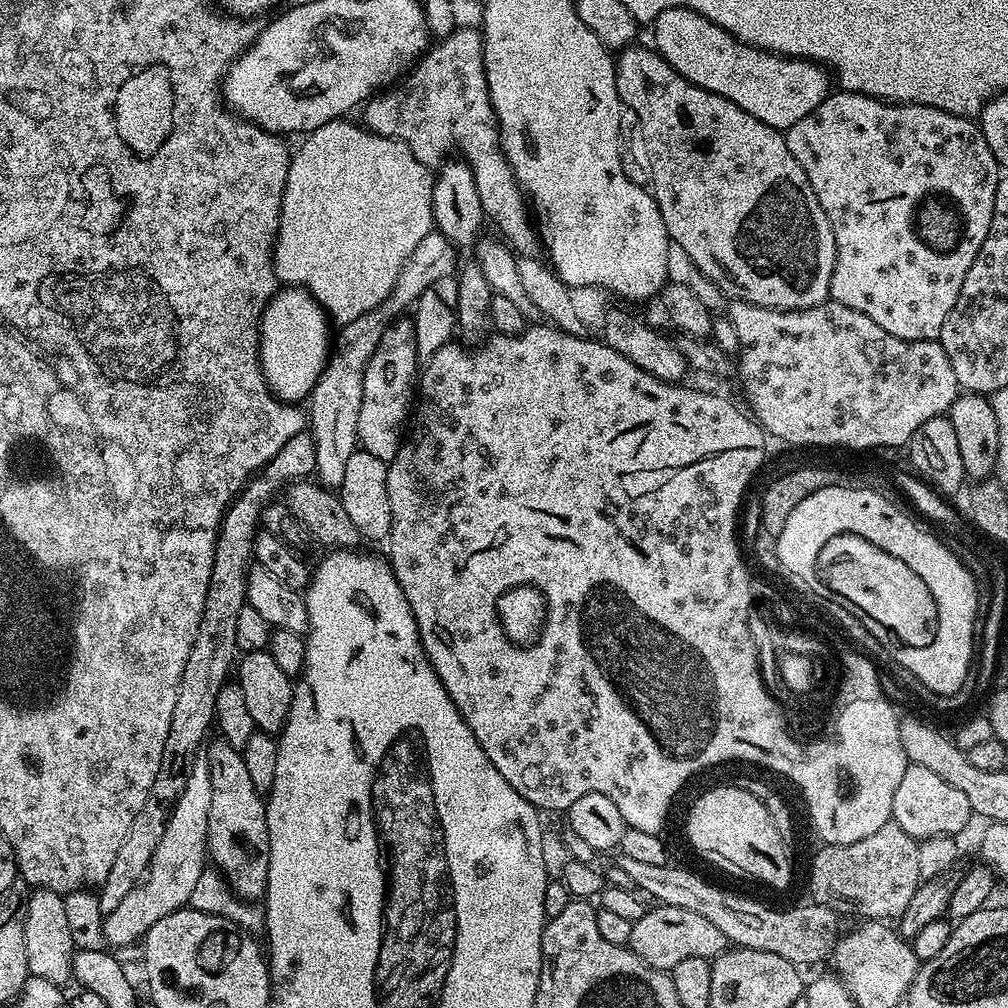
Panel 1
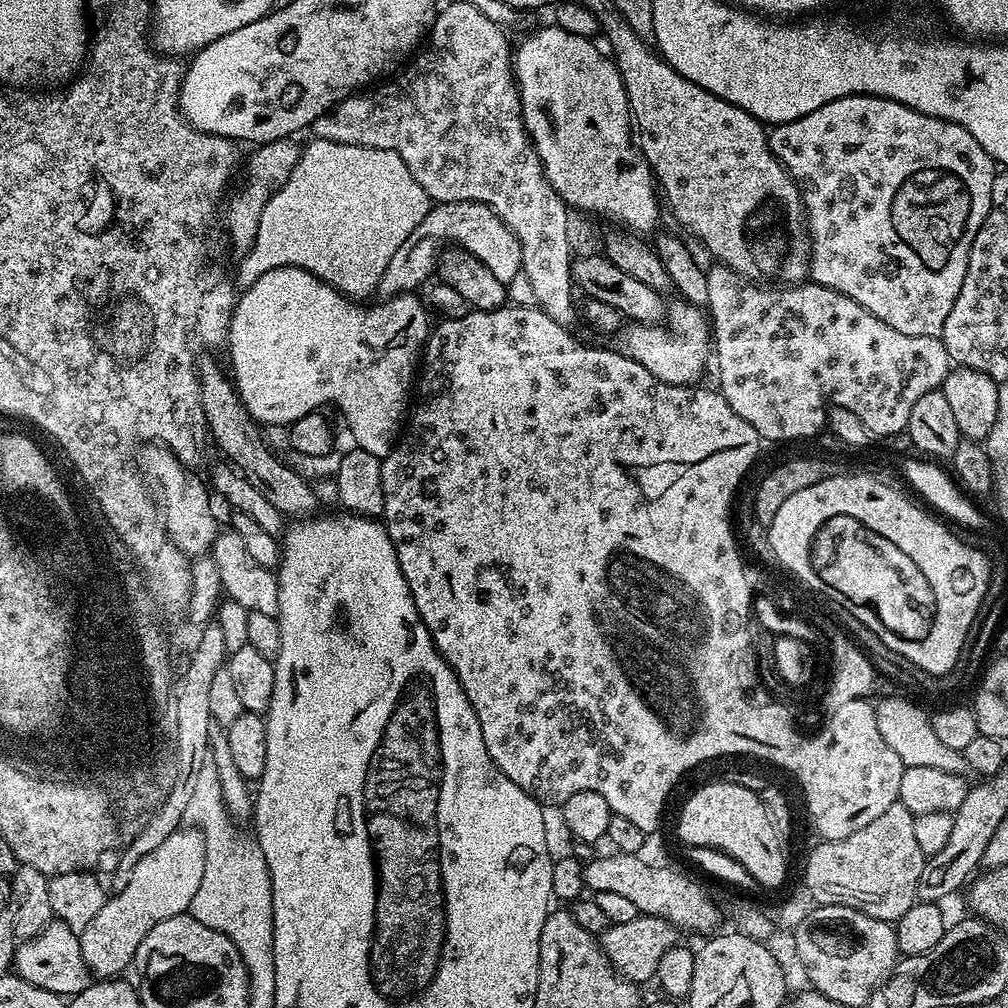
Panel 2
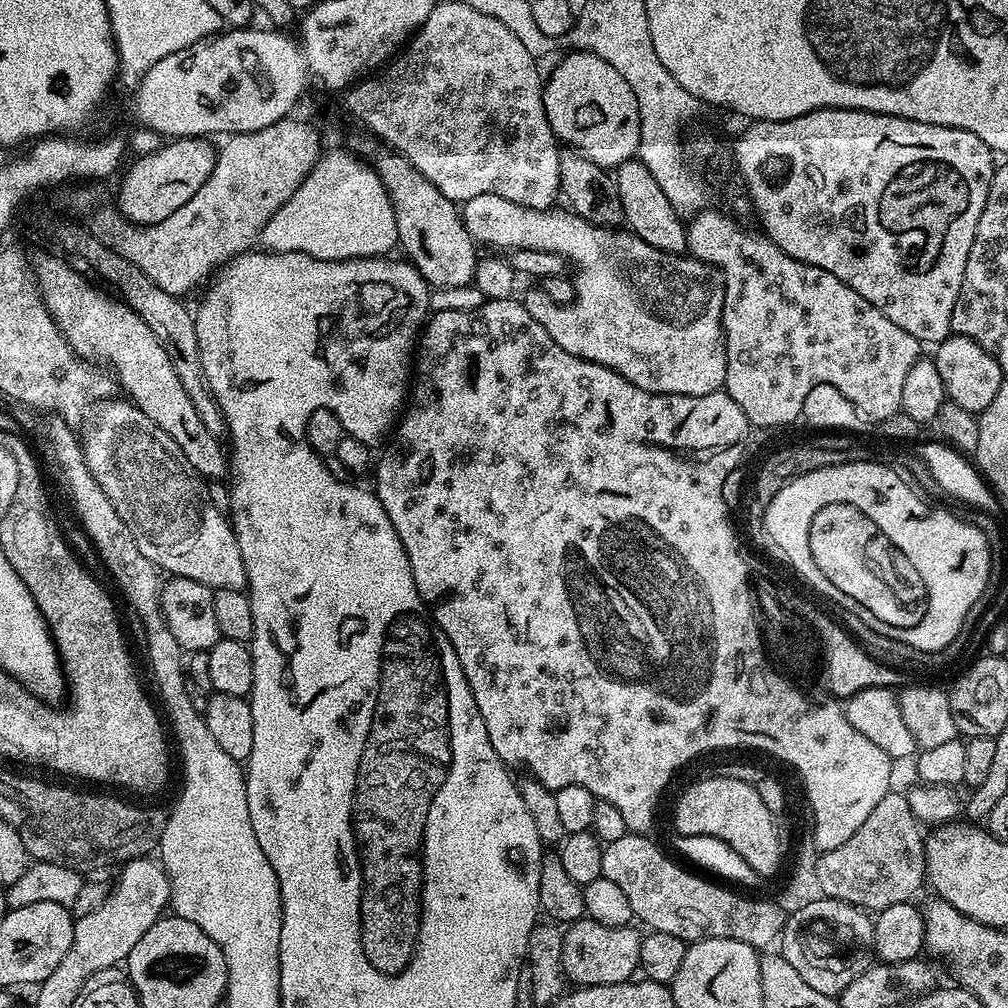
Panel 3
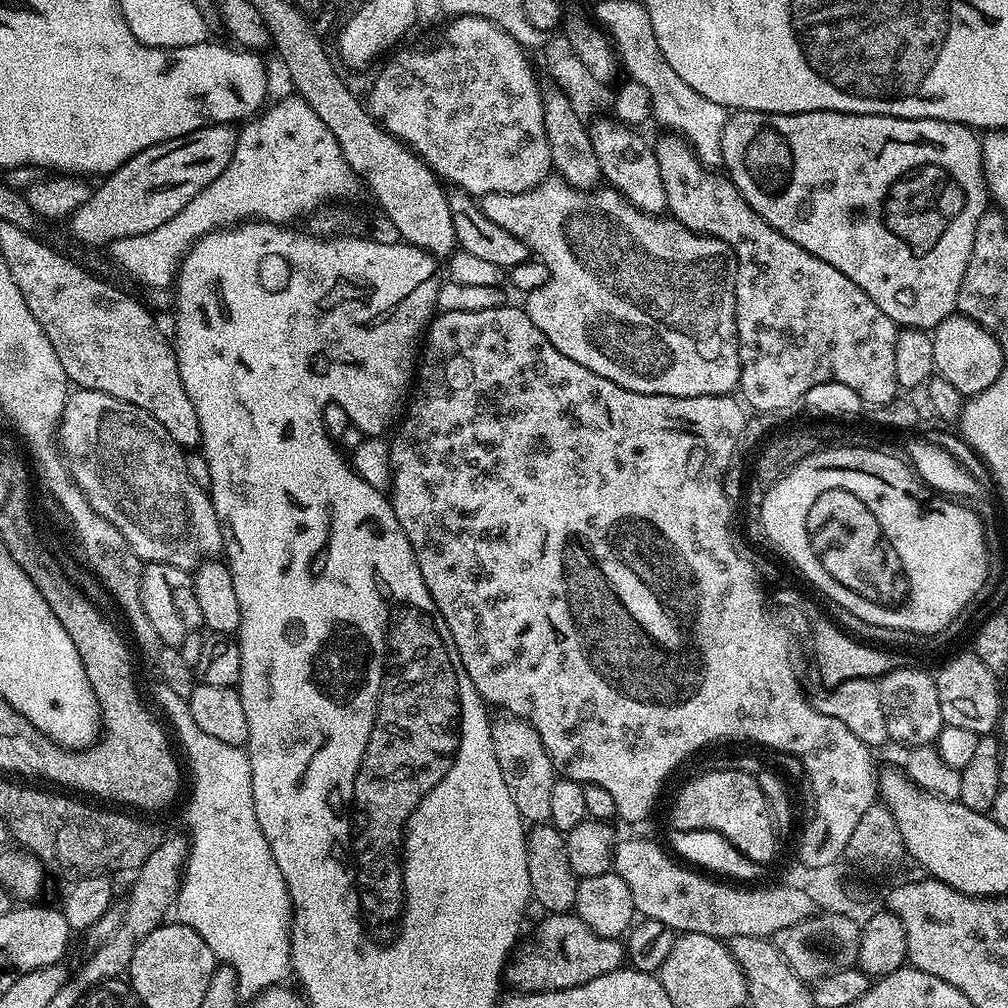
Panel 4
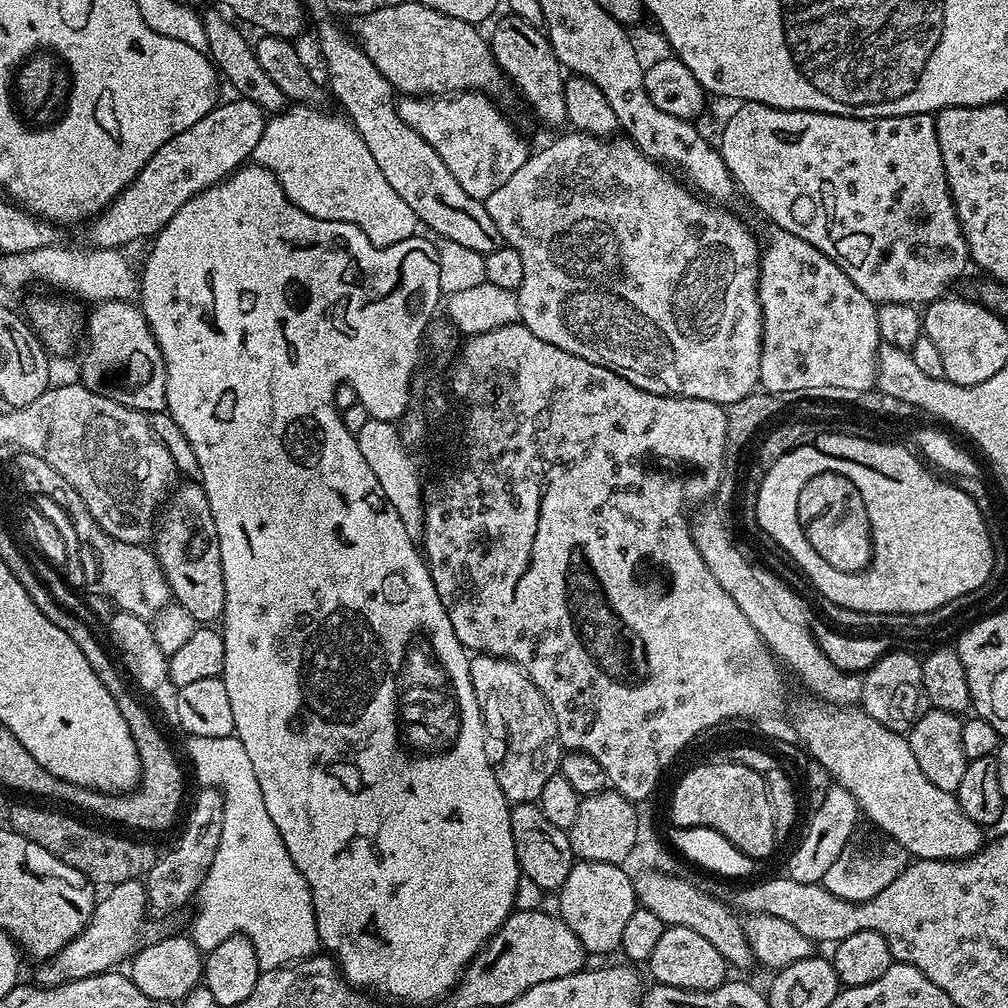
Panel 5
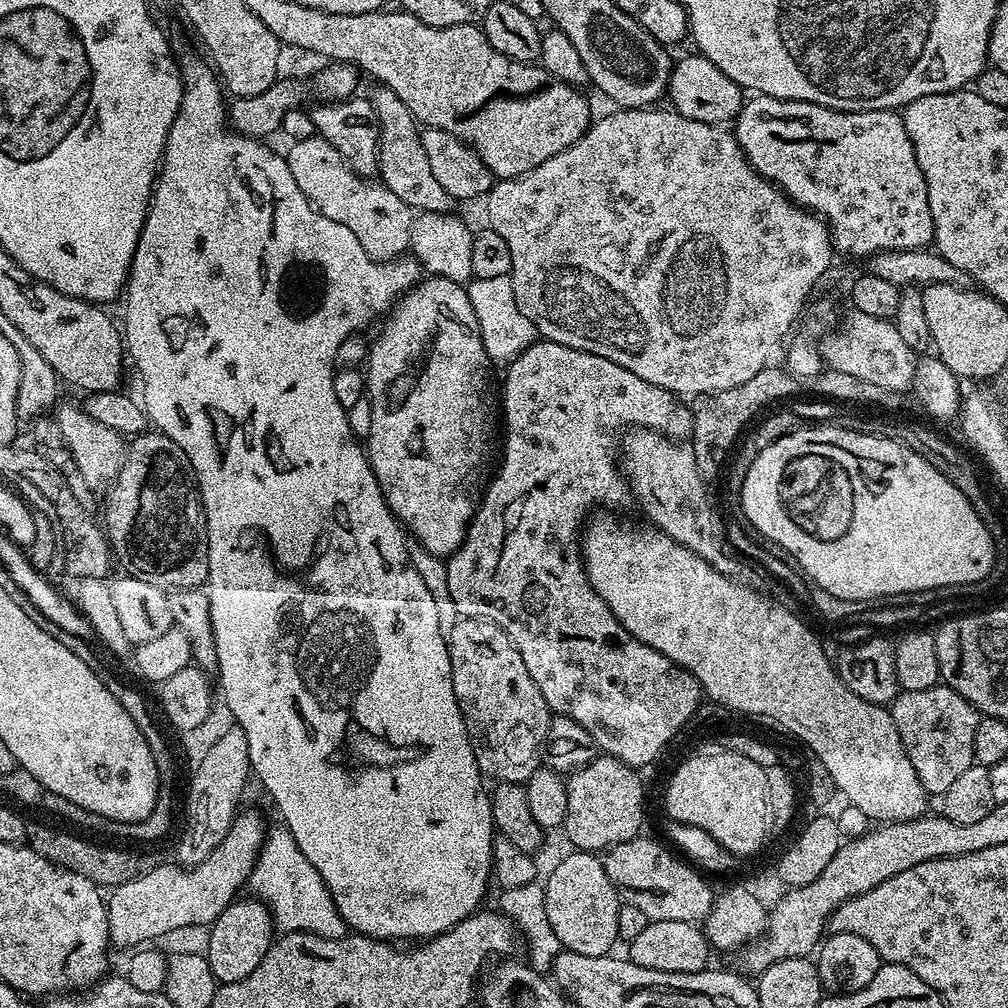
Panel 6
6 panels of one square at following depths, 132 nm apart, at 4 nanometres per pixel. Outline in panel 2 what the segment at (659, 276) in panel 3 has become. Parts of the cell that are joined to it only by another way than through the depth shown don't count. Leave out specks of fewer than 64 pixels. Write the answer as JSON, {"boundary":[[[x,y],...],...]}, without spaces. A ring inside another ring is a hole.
{"boundary":[[[474,200],[445,204],[436,202],[429,207],[426,218],[422,218],[414,234],[410,234],[410,238],[406,238],[406,242],[398,246],[394,258],[390,258],[386,270],[382,270],[382,278],[378,282],[376,292],[384,298],[415,293],[419,284],[429,283],[428,275],[431,272],[433,275],[441,249],[455,244],[474,254],[474,258],[478,258],[478,262],[482,262],[486,270],[494,274],[494,278],[507,282],[514,278],[514,274],[522,271],[522,250],[518,238],[512,228],[500,220],[490,206]],[[677,299],[677,304],[667,305],[666,328],[662,332],[648,332],[648,367],[650,374],[667,384],[695,385],[696,380],[710,364],[710,320],[703,307],[696,307],[687,300]]]}

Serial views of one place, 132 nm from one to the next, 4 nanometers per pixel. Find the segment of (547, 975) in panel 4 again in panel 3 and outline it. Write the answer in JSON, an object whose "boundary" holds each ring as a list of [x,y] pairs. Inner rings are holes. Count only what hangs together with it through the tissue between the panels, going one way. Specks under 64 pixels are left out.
{"boundary":[[[587,918],[575,920],[567,925],[562,942],[562,966],[564,975],[576,986],[610,986],[611,984],[626,984],[637,975],[640,966],[641,933],[635,932],[635,927],[611,928]]]}

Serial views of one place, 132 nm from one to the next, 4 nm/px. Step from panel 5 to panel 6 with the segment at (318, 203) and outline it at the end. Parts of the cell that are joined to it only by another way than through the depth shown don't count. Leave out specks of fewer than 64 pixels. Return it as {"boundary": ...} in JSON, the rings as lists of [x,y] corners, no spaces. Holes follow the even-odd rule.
{"boundary":[[[318,134],[295,141],[291,146],[293,148],[286,152],[290,174],[294,174],[298,190],[306,194],[316,211],[331,218],[333,222],[347,226],[354,238],[362,242],[362,250],[366,250],[370,258],[383,262],[394,260],[409,251],[414,219],[412,207],[382,183],[359,176],[345,162],[342,154],[338,154],[338,150],[334,150],[334,146],[330,146],[330,142],[326,142]]]}

